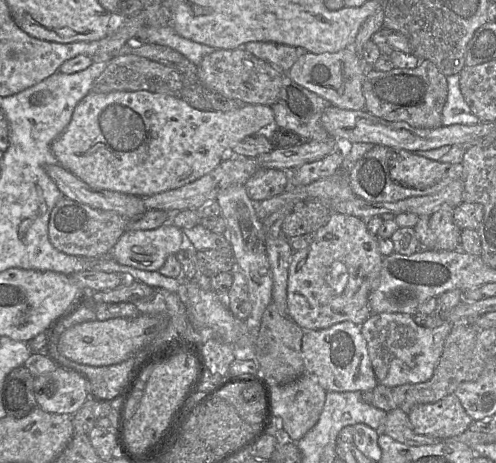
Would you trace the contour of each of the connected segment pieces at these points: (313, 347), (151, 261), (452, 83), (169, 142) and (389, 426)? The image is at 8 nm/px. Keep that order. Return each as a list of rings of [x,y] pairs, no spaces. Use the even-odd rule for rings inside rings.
[[[344,321],[329,328],[304,331],[301,351],[305,373],[314,378],[326,392],[372,391],[378,384],[369,358],[367,343],[361,332],[361,325]]]
[[[170,221],[152,230],[125,231],[109,256],[121,265],[145,271],[158,271],[169,255],[187,246],[182,230]]]
[[[459,74],[446,76],[448,95],[442,111],[442,126],[474,125],[480,122],[465,102],[459,86]]]
[[[90,91],[76,105],[69,125],[63,133],[53,141],[51,151],[60,166],[93,188],[131,194],[139,197],[148,197],[168,190],[180,188],[208,174],[223,161],[233,147],[240,141],[248,136],[268,131],[272,126],[275,126],[274,124],[275,118],[273,109],[271,106],[262,104],[242,104],[238,109],[227,112],[202,111],[192,107],[181,97],[165,94],[148,91],[114,91],[109,93],[96,93]]]
[[[398,407],[387,412],[381,431],[394,440],[410,446],[431,445],[441,440],[415,433],[409,422],[408,414]]]

